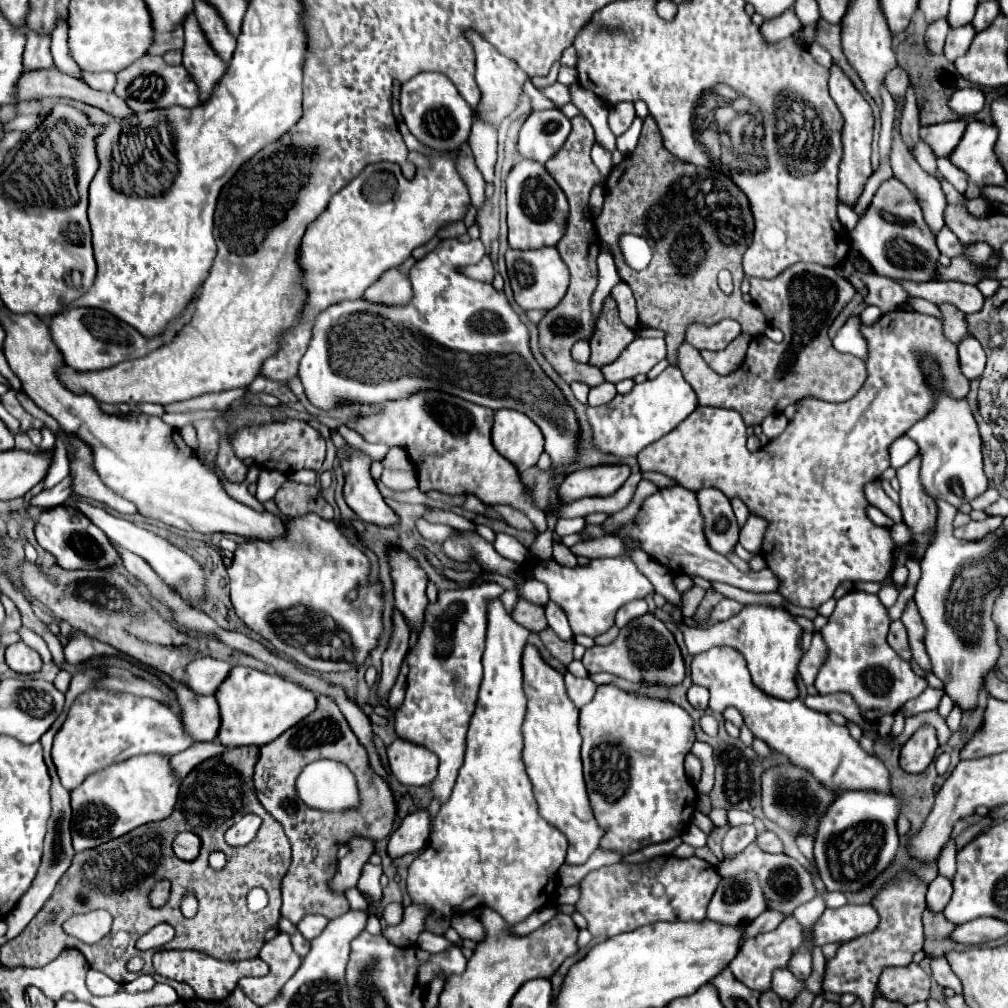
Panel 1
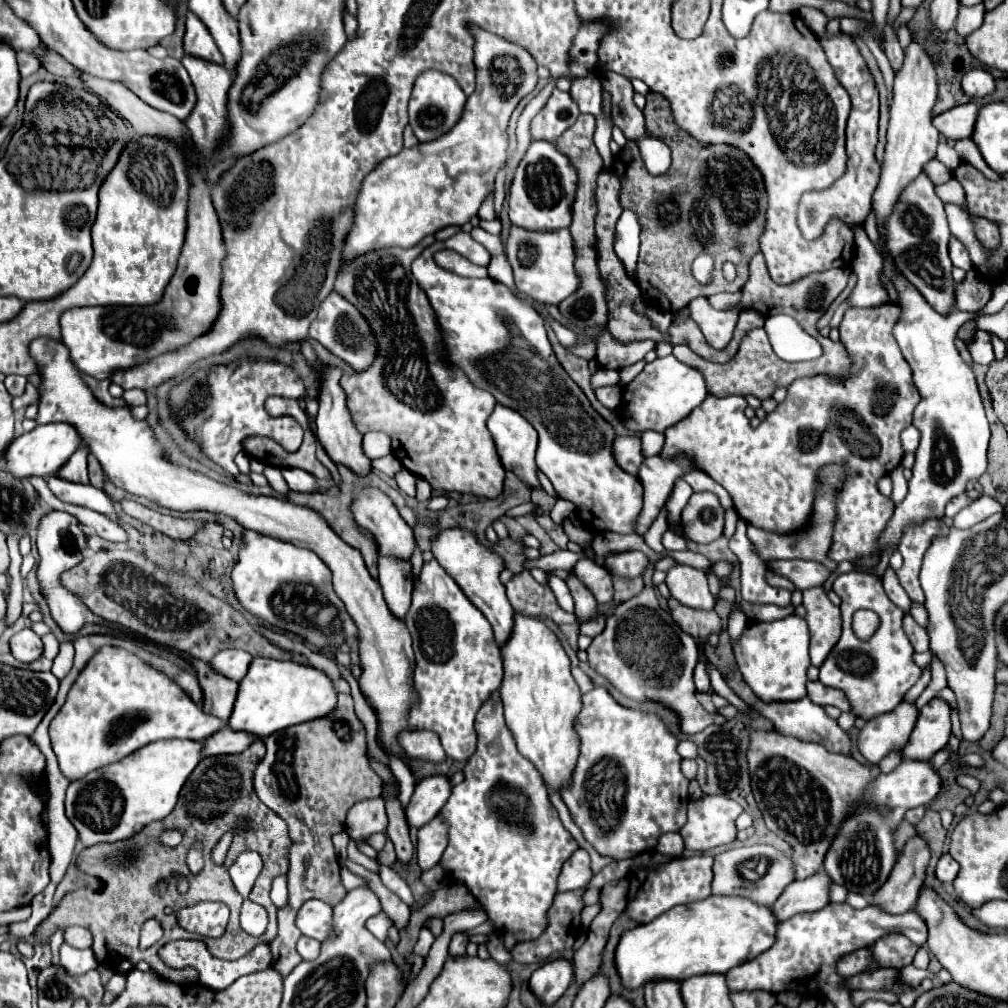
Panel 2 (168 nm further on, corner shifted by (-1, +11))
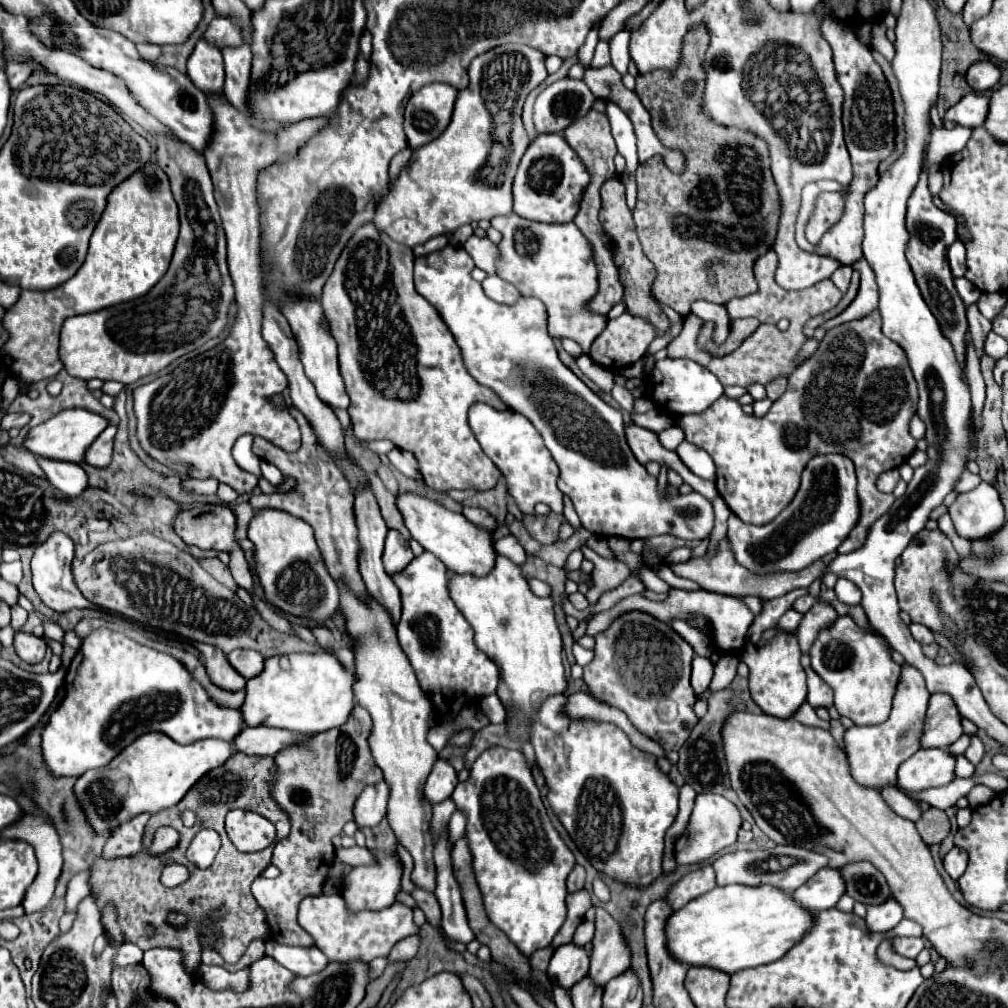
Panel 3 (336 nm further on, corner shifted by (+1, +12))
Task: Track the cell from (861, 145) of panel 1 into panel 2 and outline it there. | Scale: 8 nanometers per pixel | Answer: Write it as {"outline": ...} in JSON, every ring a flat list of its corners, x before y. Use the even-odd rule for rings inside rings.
{"outline":[[804,7,802,9,802,19,808,25,808,29,818,37,834,73,836,79,842,83,842,87,850,93,852,99,852,111,848,117,848,127,846,127,846,151,848,151,848,169,846,173,828,189,822,191,808,191,804,193,804,197,800,199,800,207,798,207,798,227,802,231,804,239,816,239,824,233,824,225,830,219,840,219,844,221,850,229,854,227,862,227,868,213,870,213,870,201,872,201,872,193,878,185,878,161,874,157,874,149,878,143,878,117,880,117,880,99,878,99,878,89,874,83,874,77,870,73,870,69,866,67,866,61,862,59,854,39,846,33,836,33,830,35,826,31,826,23,828,17,818,11,818,9,810,9]]}

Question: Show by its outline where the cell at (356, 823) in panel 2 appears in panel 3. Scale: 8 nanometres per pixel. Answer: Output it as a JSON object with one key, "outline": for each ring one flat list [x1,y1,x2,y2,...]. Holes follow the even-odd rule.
{"outline":[[382,780,380,784,368,786,354,804,354,822,358,828,378,826,382,818,386,818,388,804,388,784]]}

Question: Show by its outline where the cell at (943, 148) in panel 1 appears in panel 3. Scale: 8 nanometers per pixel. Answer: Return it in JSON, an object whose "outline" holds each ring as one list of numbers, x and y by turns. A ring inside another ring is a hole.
{"outline":[[970,92,958,104,946,110,944,120,956,122,958,126,966,128,976,128,982,126,982,120,986,118,986,108,988,108,988,98,984,94]]}

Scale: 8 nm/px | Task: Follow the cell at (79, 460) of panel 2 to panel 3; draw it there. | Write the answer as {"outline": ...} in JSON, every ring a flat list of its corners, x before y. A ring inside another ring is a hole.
{"outline":[[108,426,102,436,98,436,84,452,82,464,94,466,94,468,108,468,112,462,112,444,116,436,116,426]]}

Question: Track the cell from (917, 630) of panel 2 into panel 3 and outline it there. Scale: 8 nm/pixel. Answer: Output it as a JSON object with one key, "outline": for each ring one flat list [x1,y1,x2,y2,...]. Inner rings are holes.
{"outline":[[910,624,908,628,910,628,910,632,912,632,914,640,916,640,916,642,920,642,922,646,924,646,924,644,932,644,932,642,934,642,932,632,930,632,924,624]]}

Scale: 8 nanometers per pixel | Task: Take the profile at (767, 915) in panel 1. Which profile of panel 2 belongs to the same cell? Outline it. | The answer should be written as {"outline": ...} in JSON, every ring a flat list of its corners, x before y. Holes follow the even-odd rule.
{"outline":[[820,871,808,879,794,881,772,905,778,921,786,921,798,913,812,913,830,903,830,877]]}

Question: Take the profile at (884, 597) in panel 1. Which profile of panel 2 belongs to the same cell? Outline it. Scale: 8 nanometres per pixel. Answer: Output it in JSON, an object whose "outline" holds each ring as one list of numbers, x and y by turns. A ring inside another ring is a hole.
{"outline":[[892,567,886,569,886,573,884,573,884,577,882,577,882,583,884,583,884,591,886,591,888,599,890,599,896,607,900,607,900,609,904,611,904,615,908,615,912,601,910,601,910,597,904,593,904,589,900,587,898,577,896,577,896,573,894,573]]}

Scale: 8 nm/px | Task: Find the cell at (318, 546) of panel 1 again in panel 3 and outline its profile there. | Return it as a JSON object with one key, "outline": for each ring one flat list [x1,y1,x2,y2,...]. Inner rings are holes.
{"outline":[[262,510,250,520,248,538,254,544,254,556,252,556,254,574,258,578,258,586,264,592,264,600,270,606,274,606,286,614,298,616,298,618,314,620,320,626,324,626,326,622,330,622,334,618,334,614,340,608,338,588,336,588,336,582,330,576,330,572,322,560,322,554,320,554,320,548,314,540,314,530,310,528,310,524,306,524,304,520,300,520,288,512,282,512,282,510]]}

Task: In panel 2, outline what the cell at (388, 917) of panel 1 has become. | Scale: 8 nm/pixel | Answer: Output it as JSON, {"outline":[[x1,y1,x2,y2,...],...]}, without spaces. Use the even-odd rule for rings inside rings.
{"outline":[[380,863,380,871,378,871,378,875,380,875,382,883,384,883,392,893,396,893,408,907,414,907,414,905,416,905,416,899,414,899,410,887,406,885,406,881,402,879,402,875,400,875,396,869,392,869,392,867]]}

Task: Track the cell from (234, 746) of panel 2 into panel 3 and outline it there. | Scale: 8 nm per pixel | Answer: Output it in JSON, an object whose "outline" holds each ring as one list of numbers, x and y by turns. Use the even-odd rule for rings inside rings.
{"outline":[[244,726,242,732,234,738,232,746,236,752,244,752,250,756,274,756,280,752,282,746,300,742,302,738,288,732,288,730,278,730,278,728,266,728,266,726,256,726,248,728]]}

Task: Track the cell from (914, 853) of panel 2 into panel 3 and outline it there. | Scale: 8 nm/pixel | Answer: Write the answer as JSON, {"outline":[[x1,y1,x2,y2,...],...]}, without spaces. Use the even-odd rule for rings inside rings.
{"outline":[[888,898,878,906,868,906,866,924,874,932,888,932,902,920,902,916,902,906,894,898]]}

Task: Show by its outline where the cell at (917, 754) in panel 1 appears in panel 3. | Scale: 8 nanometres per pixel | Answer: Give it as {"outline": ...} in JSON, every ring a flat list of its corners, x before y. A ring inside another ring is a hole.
{"outline":[[932,694,926,710,922,748,946,748,962,736,960,714,948,694]]}

